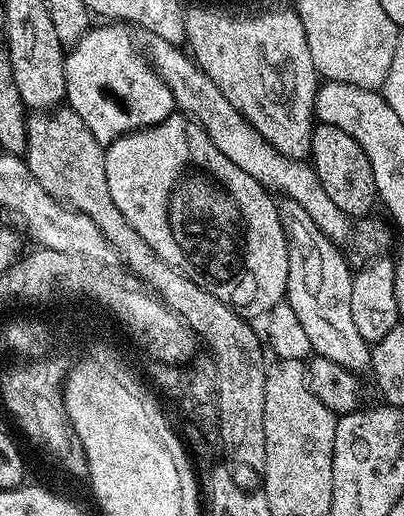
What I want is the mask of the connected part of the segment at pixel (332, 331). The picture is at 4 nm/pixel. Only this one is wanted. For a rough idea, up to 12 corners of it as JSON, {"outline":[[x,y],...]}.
{"outline":[[290,198],[285,300],[315,356],[370,369],[341,249]]}

